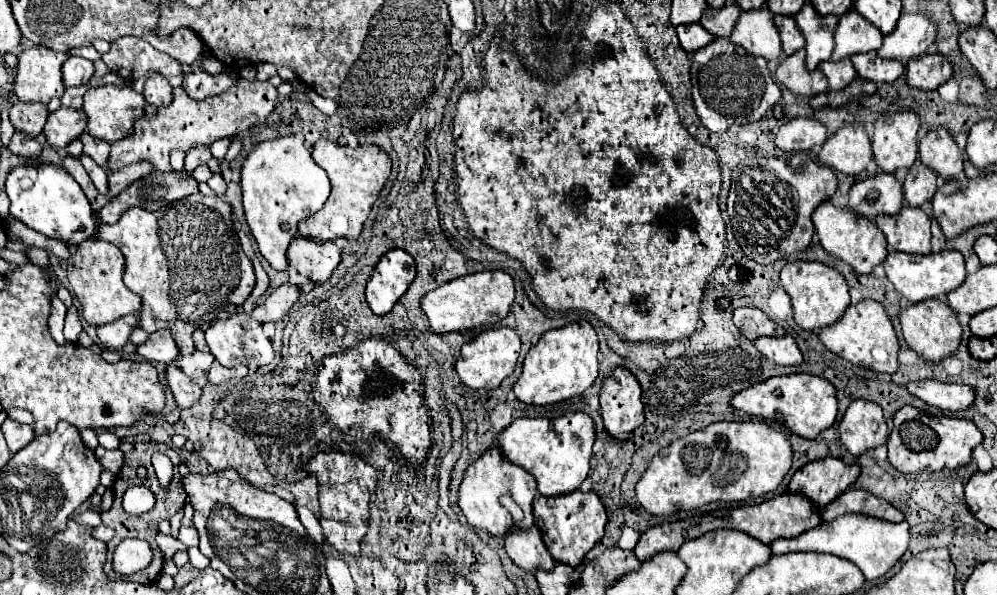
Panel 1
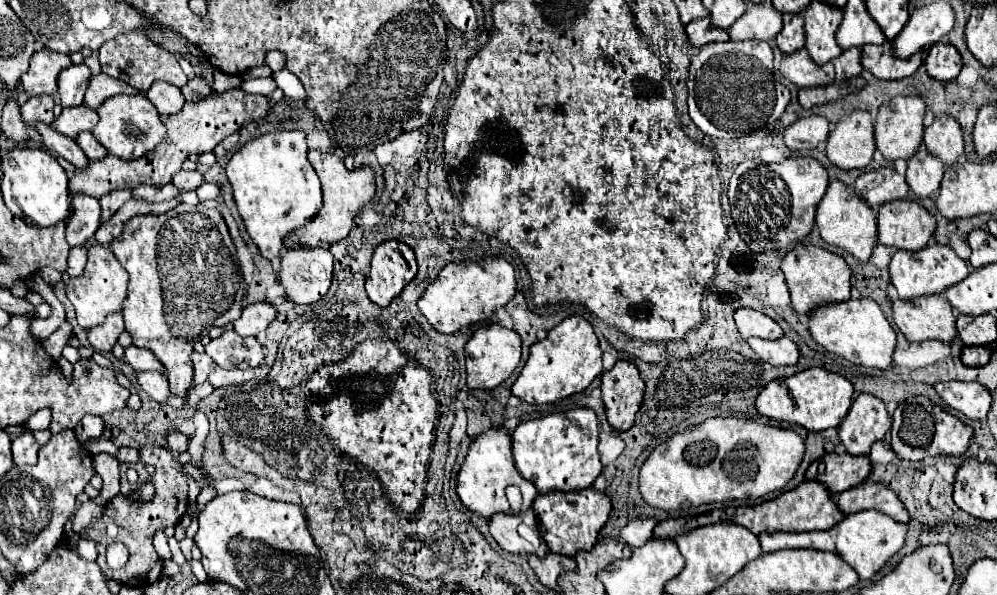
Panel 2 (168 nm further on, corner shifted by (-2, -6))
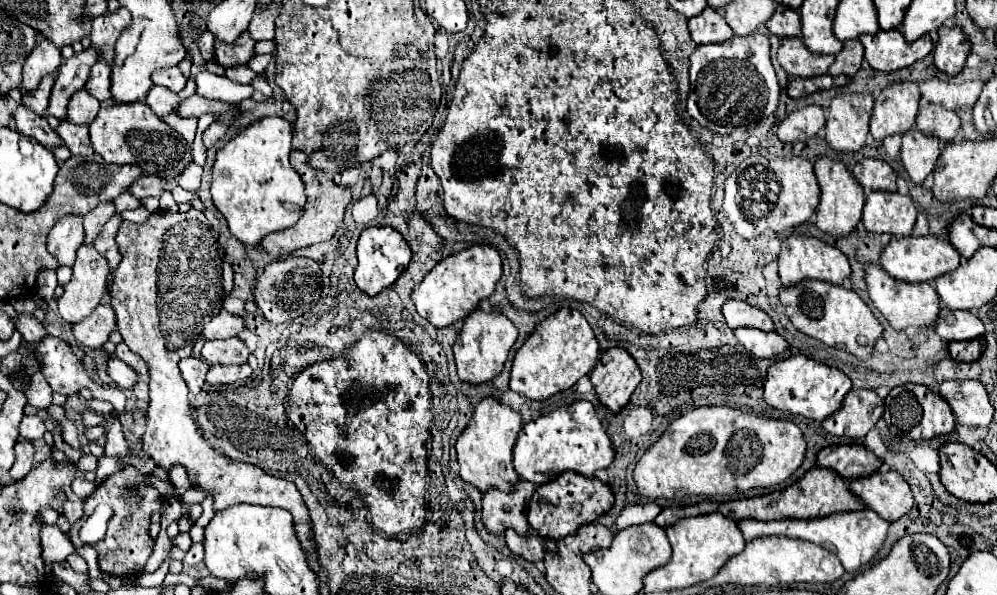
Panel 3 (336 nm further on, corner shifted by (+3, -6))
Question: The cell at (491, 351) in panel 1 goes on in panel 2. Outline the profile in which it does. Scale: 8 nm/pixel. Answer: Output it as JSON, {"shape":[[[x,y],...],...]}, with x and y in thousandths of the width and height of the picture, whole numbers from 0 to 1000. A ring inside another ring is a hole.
{"shape":[[[493,541],[489,548],[481,548],[467,578],[469,649],[493,655],[493,652],[502,649],[516,625],[520,608],[522,608],[522,565],[516,555],[506,551],[499,541]]]}

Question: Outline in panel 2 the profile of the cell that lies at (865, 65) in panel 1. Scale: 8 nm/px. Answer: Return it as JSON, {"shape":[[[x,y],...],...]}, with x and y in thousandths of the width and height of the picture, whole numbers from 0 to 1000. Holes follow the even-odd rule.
{"shape":[[[889,67],[883,77],[869,74],[865,81],[865,111],[883,134],[903,134],[915,128],[925,111],[927,87],[919,87],[909,101],[901,101],[901,94],[893,87],[893,74],[893,67]]]}

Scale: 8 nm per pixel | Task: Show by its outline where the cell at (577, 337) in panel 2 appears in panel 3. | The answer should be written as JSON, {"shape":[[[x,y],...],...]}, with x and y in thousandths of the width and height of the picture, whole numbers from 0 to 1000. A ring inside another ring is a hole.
{"shape":[[[563,518],[549,531],[519,588],[511,652],[531,672],[549,672],[559,659],[571,655],[581,635],[589,632],[597,618],[601,598],[601,578],[585,528],[573,518]]]}

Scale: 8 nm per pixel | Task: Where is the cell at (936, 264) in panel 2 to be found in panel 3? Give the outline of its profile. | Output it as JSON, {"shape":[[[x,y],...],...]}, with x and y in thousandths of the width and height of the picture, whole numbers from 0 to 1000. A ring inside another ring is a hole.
{"shape":[[[910,397],[910,400],[896,400],[888,420],[884,424],[882,447],[896,464],[898,471],[906,471],[910,477],[924,477],[924,474],[934,474],[946,461],[956,457],[964,444],[962,424],[952,410],[946,407],[938,397]]]}

